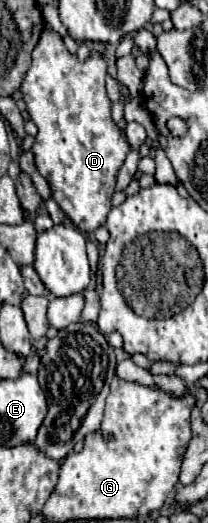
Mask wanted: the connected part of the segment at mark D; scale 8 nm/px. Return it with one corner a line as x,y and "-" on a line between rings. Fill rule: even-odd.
44,30
40,36
40,42
36,44
32,52
32,64
28,72
24,74
20,92
22,100
26,102
28,114
38,126
36,142
32,146
32,152
36,156
36,166
40,174
48,180
52,198
62,208
68,222
72,222
78,230
84,234
92,234
98,226
106,224
106,216
112,208
110,198
114,194
116,186
116,174
130,152
130,144
124,138
124,134
116,128
112,116
110,116
110,98
106,96
104,88
106,78
106,62
100,54
92,52
86,62
78,62
76,56
70,56
66,50
62,38
54,30

